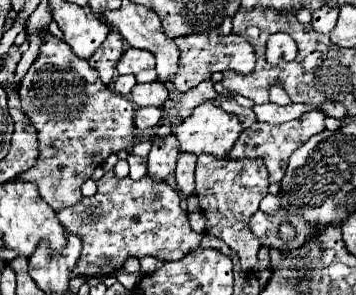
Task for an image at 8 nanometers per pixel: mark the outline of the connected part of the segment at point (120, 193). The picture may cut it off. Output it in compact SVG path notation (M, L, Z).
M107 171L97 181L97 193L93 197L83 197L77 205L67 207L57 213L61 225L65 229L71 229L71 233L79 235L83 241L81 257L75 263L73 275L75 277L109 277L109 275L117 273L129 257L141 259L145 255L151 255L161 261L177 261L177 257L179 257L179 255L175 255L177 251L181 251L181 257L195 251L201 243L201 235L191 231L187 213L179 207L179 201L181 201L179 193L163 181L157 181L151 177L143 177L139 181L133 181L131 177L117 179L113 171Z

